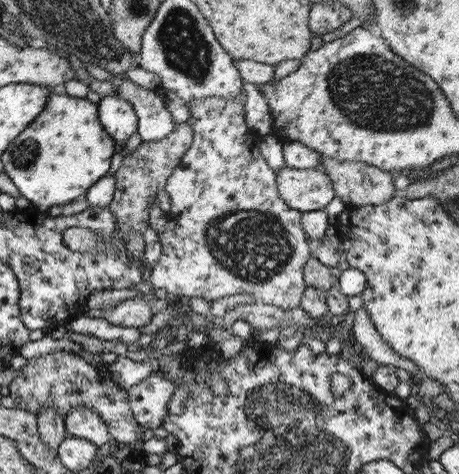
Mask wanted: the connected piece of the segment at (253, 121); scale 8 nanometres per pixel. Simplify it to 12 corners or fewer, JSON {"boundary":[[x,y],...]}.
{"boundary":[[243,82],[244,124],[259,136],[271,133],[272,118],[263,95]]}

